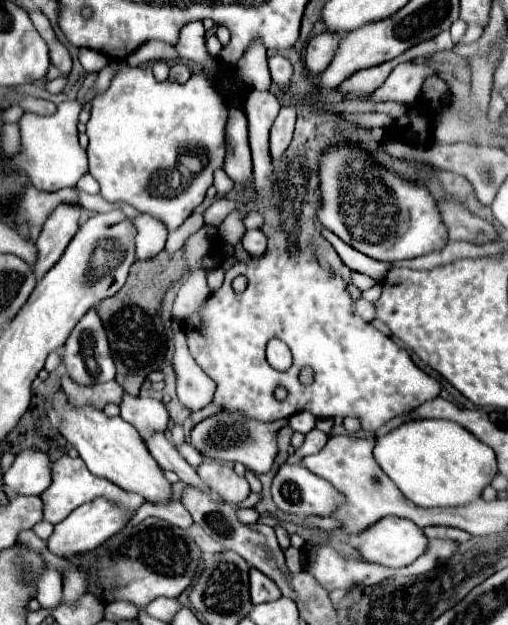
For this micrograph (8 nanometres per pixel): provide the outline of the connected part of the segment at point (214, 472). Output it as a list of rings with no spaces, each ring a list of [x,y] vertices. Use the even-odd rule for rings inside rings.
[[[204,461],[198,467],[198,475],[202,477],[202,481],[206,481],[206,485],[218,489],[218,493],[222,493],[228,503],[240,503],[250,495],[250,485],[246,477],[238,475],[230,465],[222,461]]]

